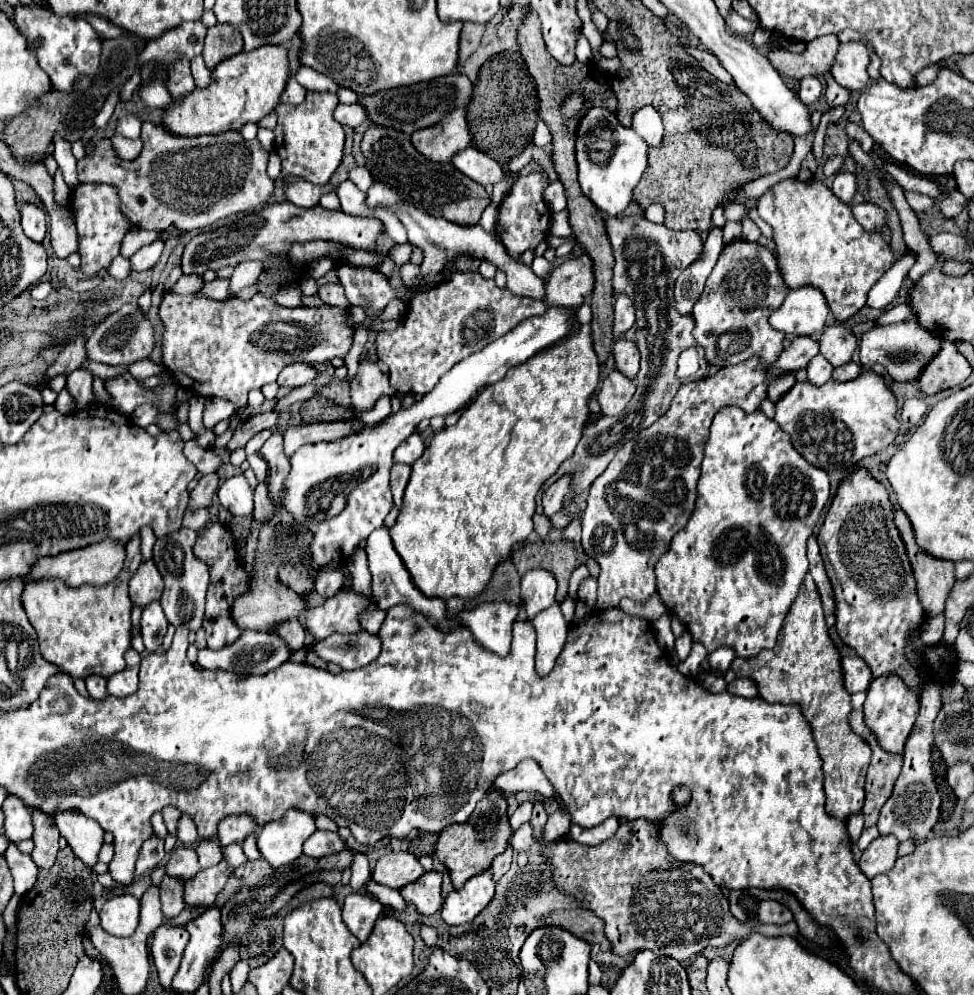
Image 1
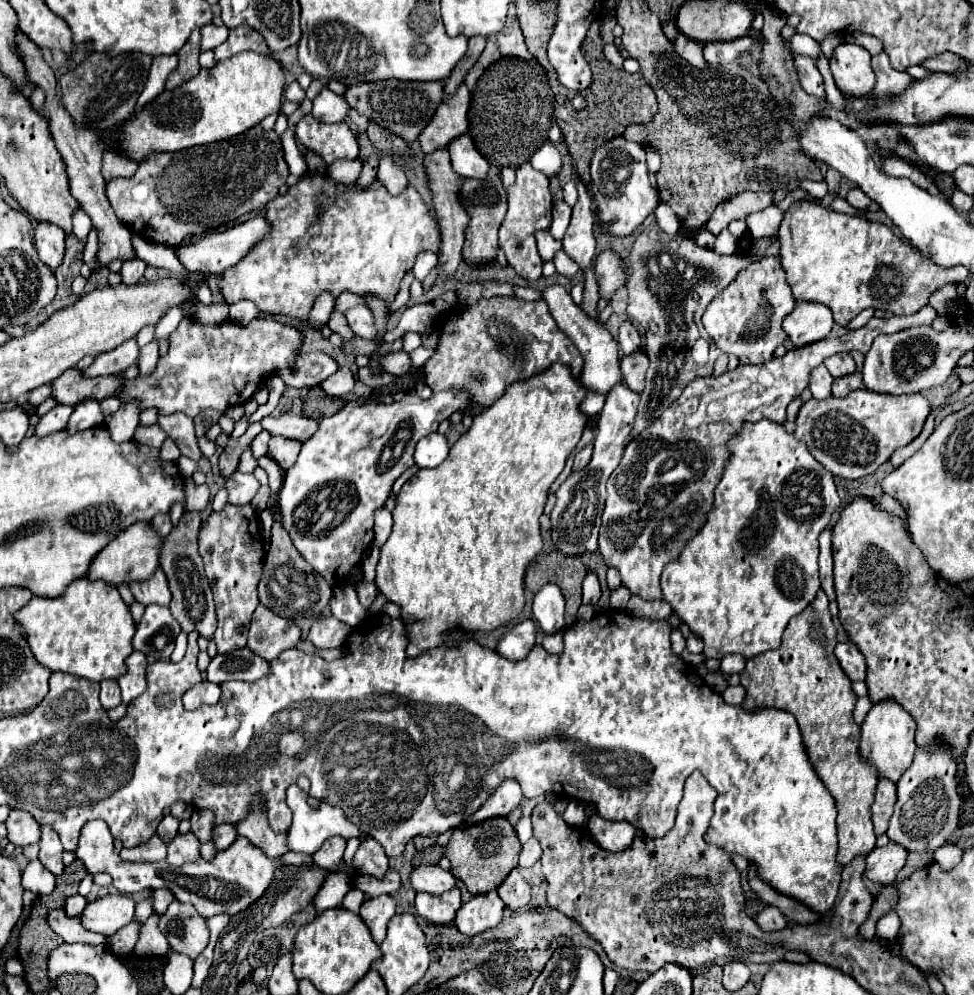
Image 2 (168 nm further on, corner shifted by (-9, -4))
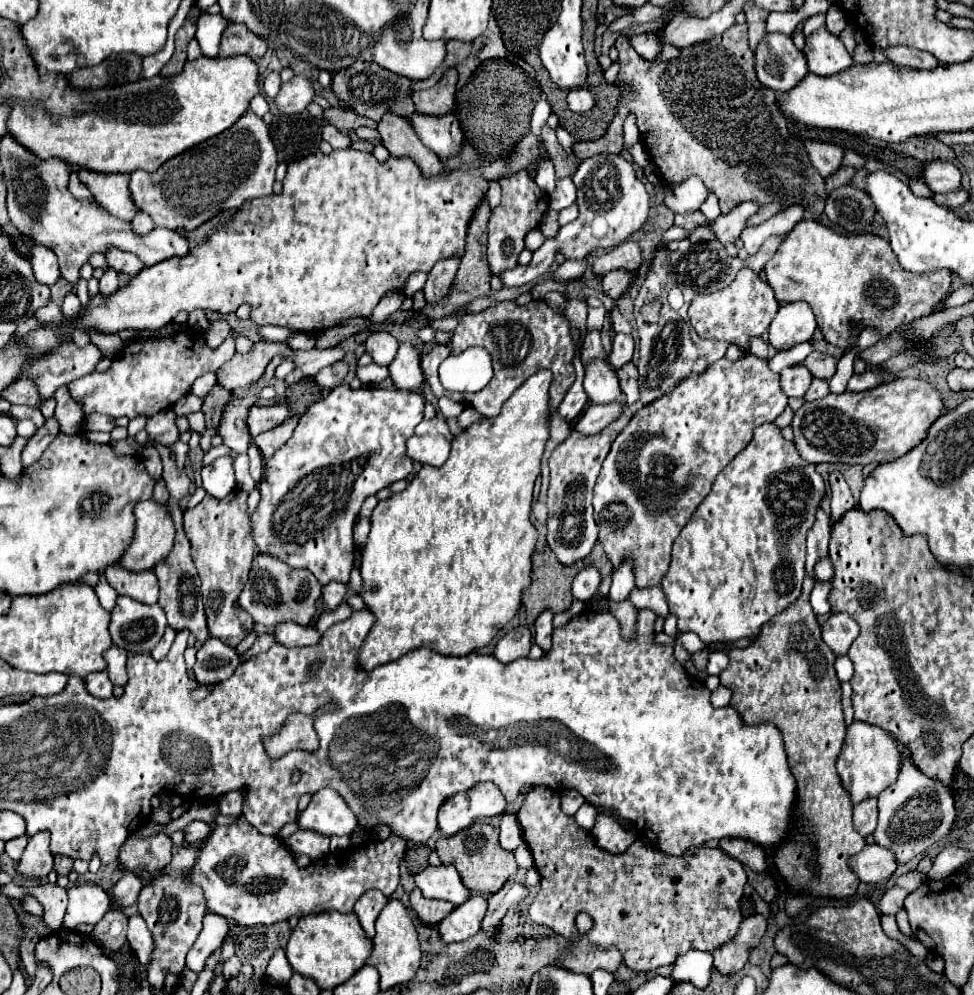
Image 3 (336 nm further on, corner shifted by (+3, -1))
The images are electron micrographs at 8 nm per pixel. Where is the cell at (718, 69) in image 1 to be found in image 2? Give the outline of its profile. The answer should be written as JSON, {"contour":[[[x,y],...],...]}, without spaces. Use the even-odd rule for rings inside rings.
{"contour":[[[678,33],[676,39],[672,41],[672,47],[674,47],[674,51],[676,51],[682,59],[686,59],[690,65],[694,65],[694,67],[698,67],[698,69],[704,69],[704,67],[708,65],[706,59],[704,59],[704,55],[702,55],[704,45],[698,43],[698,41],[692,41],[690,37]]]}

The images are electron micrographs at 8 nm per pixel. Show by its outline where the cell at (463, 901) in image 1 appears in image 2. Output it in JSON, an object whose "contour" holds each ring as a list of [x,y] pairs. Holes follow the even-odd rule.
{"contour":[[[496,891],[480,893],[472,897],[468,903],[462,903],[462,907],[456,913],[456,929],[468,937],[474,937],[482,931],[488,931],[496,927],[504,913],[504,901],[496,895]]]}

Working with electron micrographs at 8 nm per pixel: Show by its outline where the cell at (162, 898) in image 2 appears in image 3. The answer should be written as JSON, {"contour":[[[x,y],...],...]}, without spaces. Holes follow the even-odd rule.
{"contour":[[[126,874],[116,886],[114,886],[114,892],[112,892],[112,900],[114,900],[114,906],[132,906],[136,900],[138,900],[138,894],[140,890],[144,888],[146,884],[136,876],[136,874]]]}

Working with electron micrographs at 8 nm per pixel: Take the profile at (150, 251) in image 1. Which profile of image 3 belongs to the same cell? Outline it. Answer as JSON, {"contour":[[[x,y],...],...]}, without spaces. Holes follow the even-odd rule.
{"contour":[[[108,268],[104,272],[104,276],[100,278],[100,292],[106,296],[106,294],[112,294],[116,288],[118,288],[118,272],[114,268]]]}

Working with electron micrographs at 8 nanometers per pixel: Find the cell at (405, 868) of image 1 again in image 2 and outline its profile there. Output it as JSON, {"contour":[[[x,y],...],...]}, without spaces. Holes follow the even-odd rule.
{"contour":[[[420,865],[418,869],[412,871],[410,883],[416,891],[424,891],[430,895],[442,895],[450,891],[452,887],[456,887],[456,877],[438,865]]]}

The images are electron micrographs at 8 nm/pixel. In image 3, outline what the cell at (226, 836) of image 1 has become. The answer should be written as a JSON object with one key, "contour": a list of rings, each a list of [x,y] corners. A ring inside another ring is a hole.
{"contour":[[[194,820],[184,828],[188,844],[198,844],[198,842],[206,840],[210,832],[212,832],[212,826],[208,822],[202,822],[202,820]]]}

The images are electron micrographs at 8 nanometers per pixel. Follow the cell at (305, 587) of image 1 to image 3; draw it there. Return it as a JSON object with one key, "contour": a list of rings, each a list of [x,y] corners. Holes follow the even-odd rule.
{"contour":[[[256,554],[248,582],[240,594],[240,606],[254,618],[256,624],[276,626],[280,622],[292,620],[296,624],[310,624],[316,616],[316,600],[322,596],[322,586],[308,570],[294,570],[282,560],[266,554]],[[298,596],[298,602],[296,602]]]}

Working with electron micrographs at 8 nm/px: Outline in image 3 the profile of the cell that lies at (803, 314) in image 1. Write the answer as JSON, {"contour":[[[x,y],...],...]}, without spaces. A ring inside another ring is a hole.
{"contour":[[[790,302],[782,304],[776,312],[768,336],[770,344],[776,350],[788,350],[800,342],[806,342],[812,338],[816,330],[816,318],[806,302]]]}

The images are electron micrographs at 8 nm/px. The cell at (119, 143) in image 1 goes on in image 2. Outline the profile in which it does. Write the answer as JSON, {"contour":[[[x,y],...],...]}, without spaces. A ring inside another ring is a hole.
{"contour":[[[104,151],[102,177],[106,179],[106,183],[116,177],[132,177],[136,173],[136,167],[138,167],[136,161],[126,159],[124,155],[120,155],[116,151]]]}

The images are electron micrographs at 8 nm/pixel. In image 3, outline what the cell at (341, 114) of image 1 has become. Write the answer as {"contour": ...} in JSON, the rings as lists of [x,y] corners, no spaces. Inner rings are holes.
{"contour":[[[294,76],[290,82],[282,84],[276,100],[276,106],[282,114],[300,114],[308,108],[308,104],[314,100],[314,88],[312,82],[306,76]]]}

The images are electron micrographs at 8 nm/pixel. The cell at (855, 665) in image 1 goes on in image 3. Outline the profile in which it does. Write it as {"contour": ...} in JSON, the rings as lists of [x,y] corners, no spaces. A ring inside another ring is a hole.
{"contour":[[[832,614],[830,620],[822,626],[822,640],[830,646],[836,656],[844,656],[858,636],[858,624],[848,614]]]}

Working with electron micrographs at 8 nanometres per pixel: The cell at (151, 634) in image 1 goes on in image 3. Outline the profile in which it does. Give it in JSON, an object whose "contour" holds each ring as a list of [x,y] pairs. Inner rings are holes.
{"contour":[[[118,596],[110,620],[112,642],[128,654],[150,654],[166,630],[166,614],[158,604],[142,604]]]}

